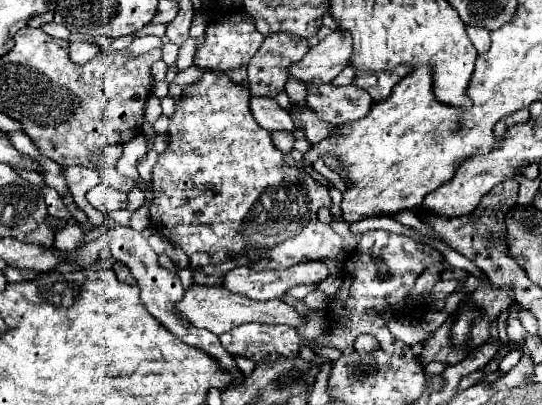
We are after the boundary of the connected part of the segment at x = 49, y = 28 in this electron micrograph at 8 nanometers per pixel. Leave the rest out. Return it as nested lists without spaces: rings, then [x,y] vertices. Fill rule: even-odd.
[[[50,21],[50,23],[46,23],[46,25],[42,25],[40,27],[42,31],[46,31],[48,35],[52,35],[52,37],[58,37],[58,39],[68,39],[68,29],[64,27],[64,25],[58,25],[58,23],[54,23],[54,21]]]

